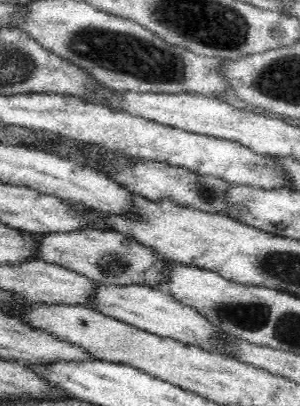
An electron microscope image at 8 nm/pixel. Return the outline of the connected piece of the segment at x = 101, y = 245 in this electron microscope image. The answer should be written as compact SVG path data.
M84 228L84 230L31 233L31 240L34 241L36 259L64 266L96 283L137 284L156 288L157 282L163 277L161 264L164 264L164 261L160 263L162 256L154 253L150 247L144 247L136 243L133 238L126 238L117 232Z

